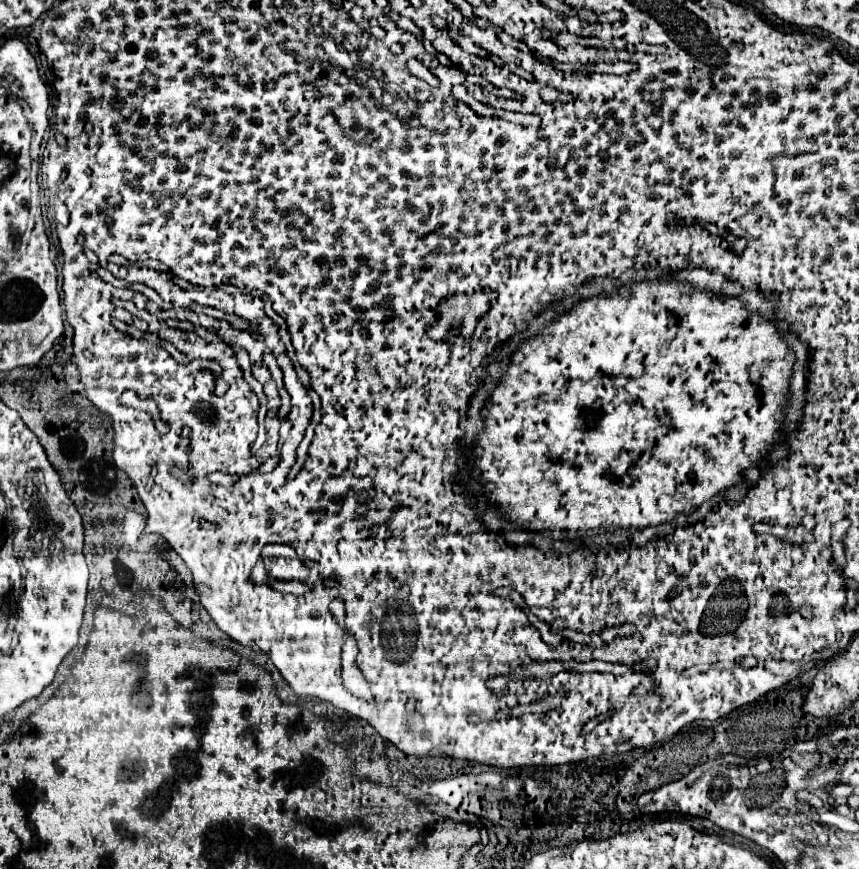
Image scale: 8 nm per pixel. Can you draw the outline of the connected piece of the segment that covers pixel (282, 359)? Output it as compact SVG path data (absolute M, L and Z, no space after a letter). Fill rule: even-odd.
M285 351L279 353L274 352L274 356L276 357L283 373L284 387L292 401L292 393L294 394L294 390L308 390L308 388L298 380L294 365Z

